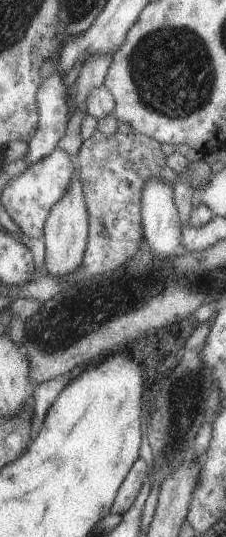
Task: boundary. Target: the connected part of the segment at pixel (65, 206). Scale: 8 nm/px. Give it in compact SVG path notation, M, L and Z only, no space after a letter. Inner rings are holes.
M75 167L69 179L69 185L59 201L53 203L44 221L44 263L45 272L53 277L65 277L82 265L87 241L88 223L83 187L79 179L79 169Z

